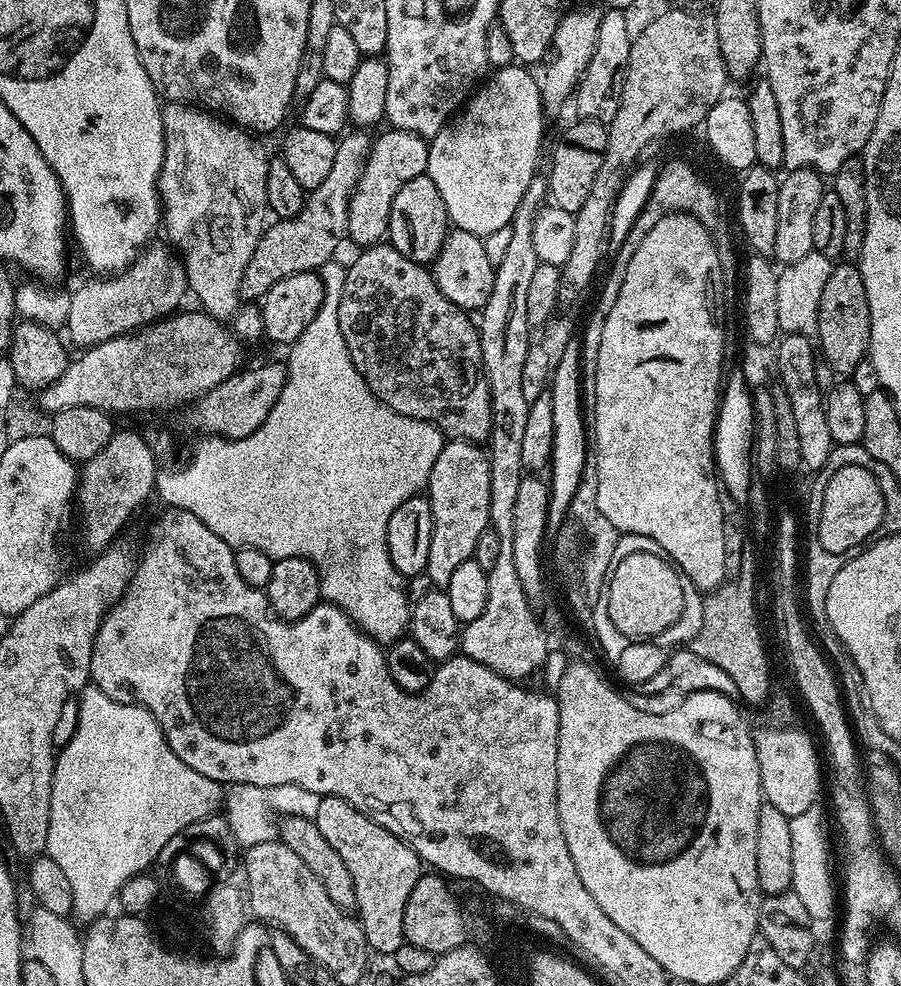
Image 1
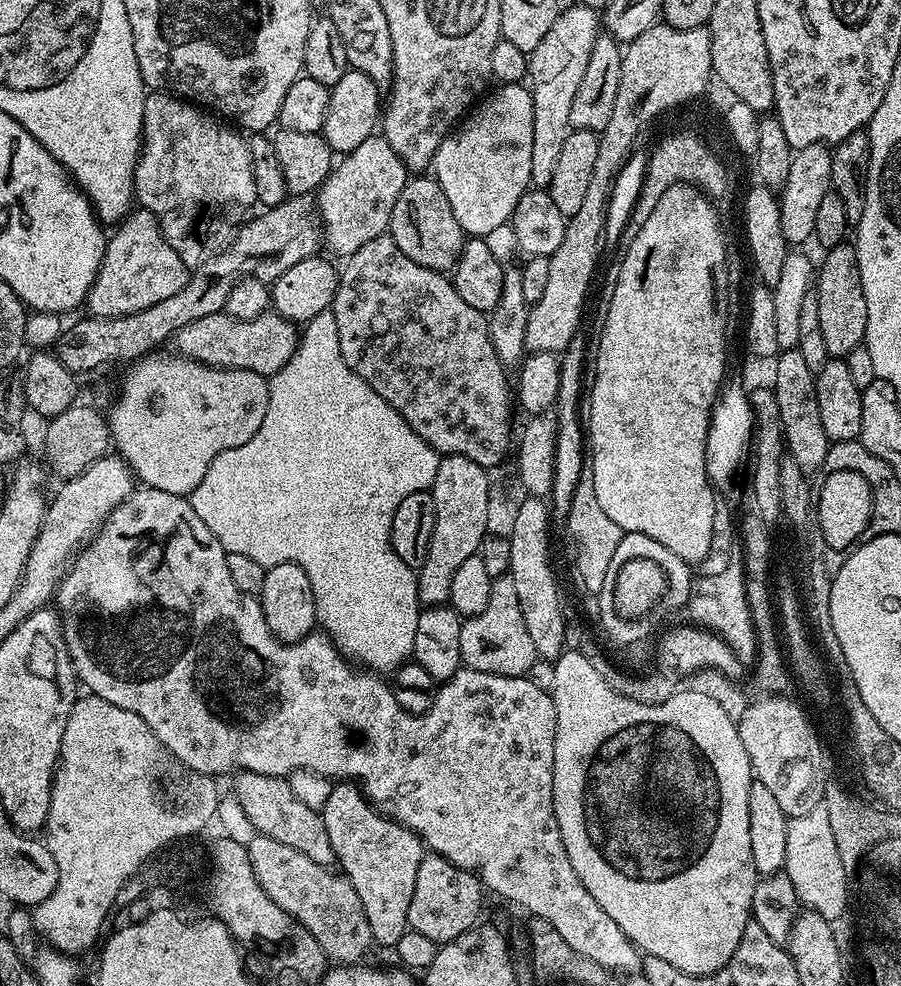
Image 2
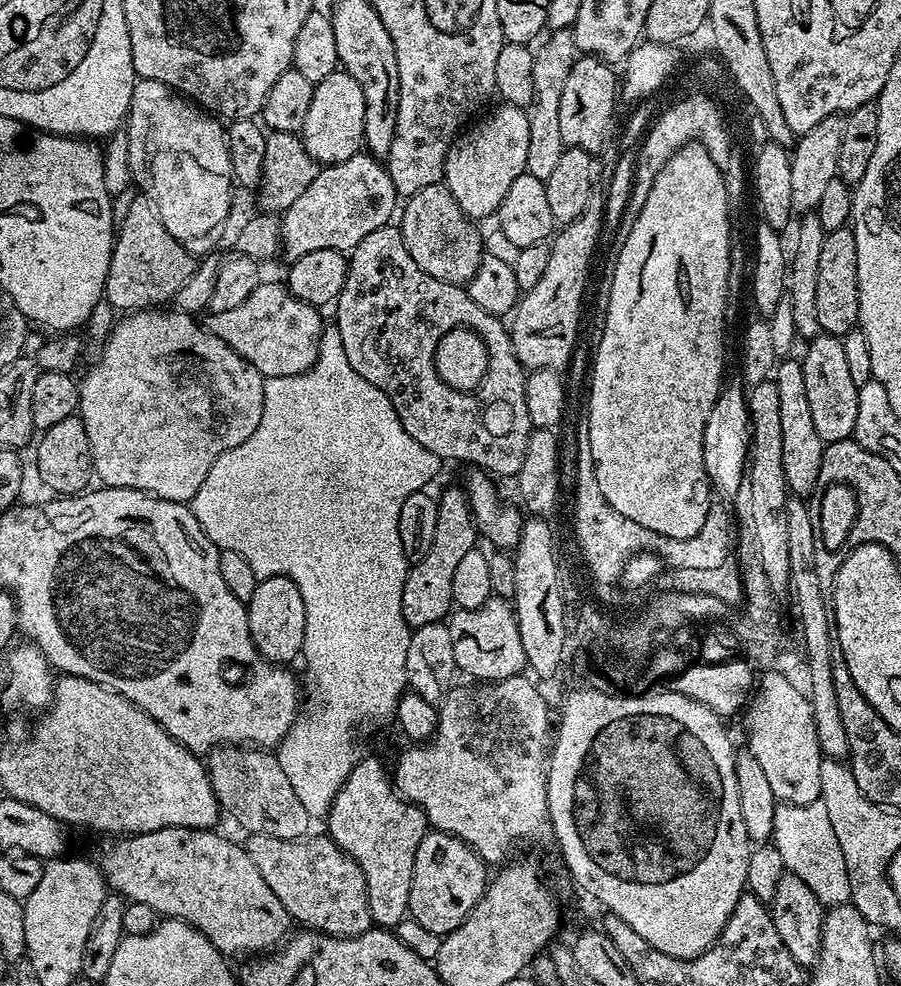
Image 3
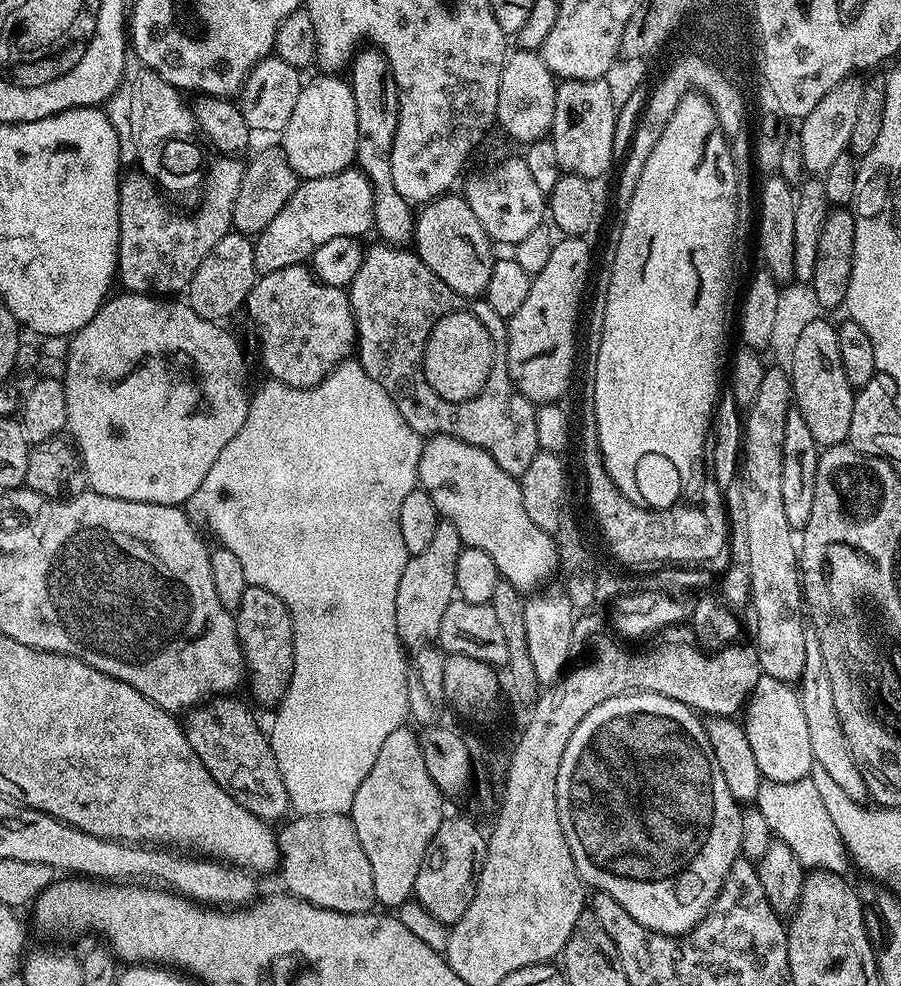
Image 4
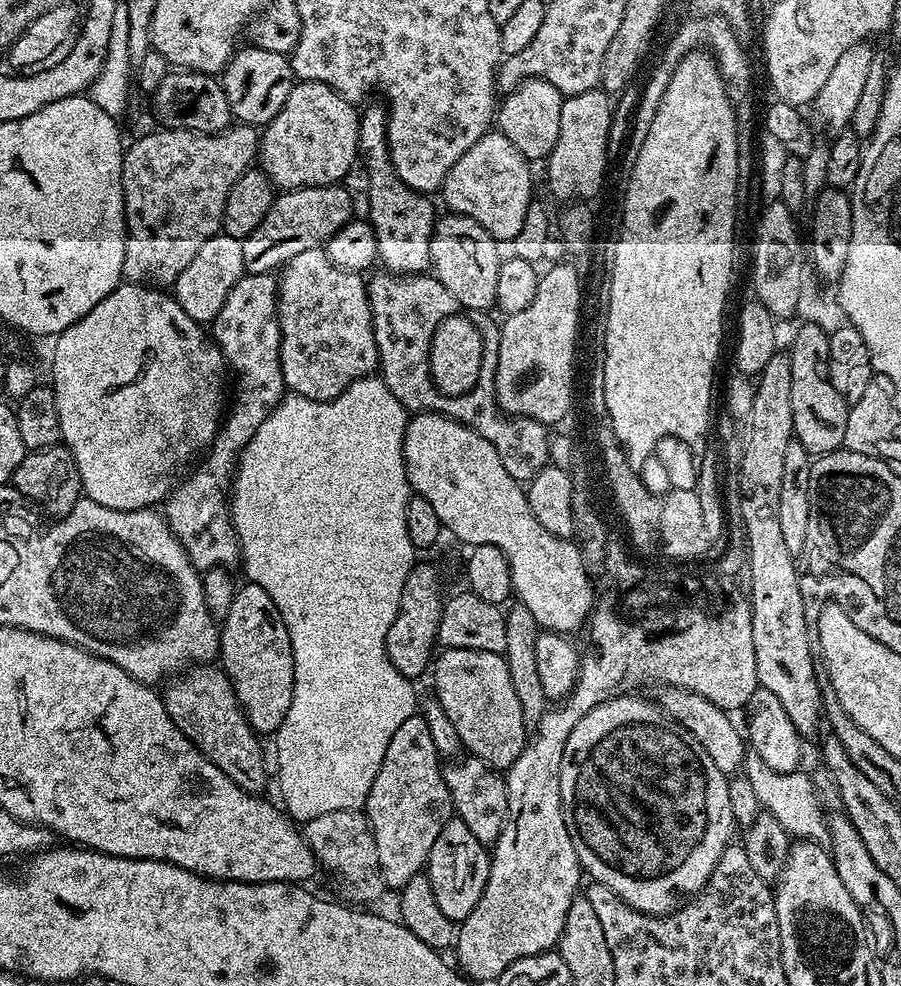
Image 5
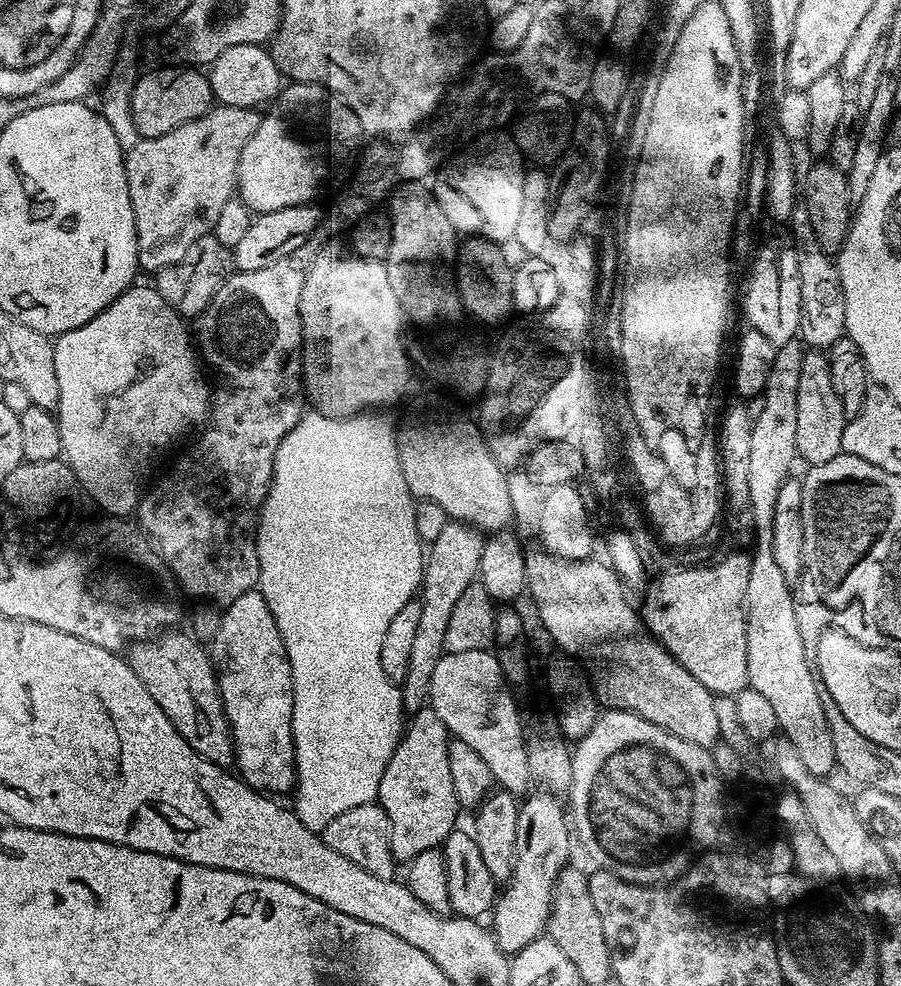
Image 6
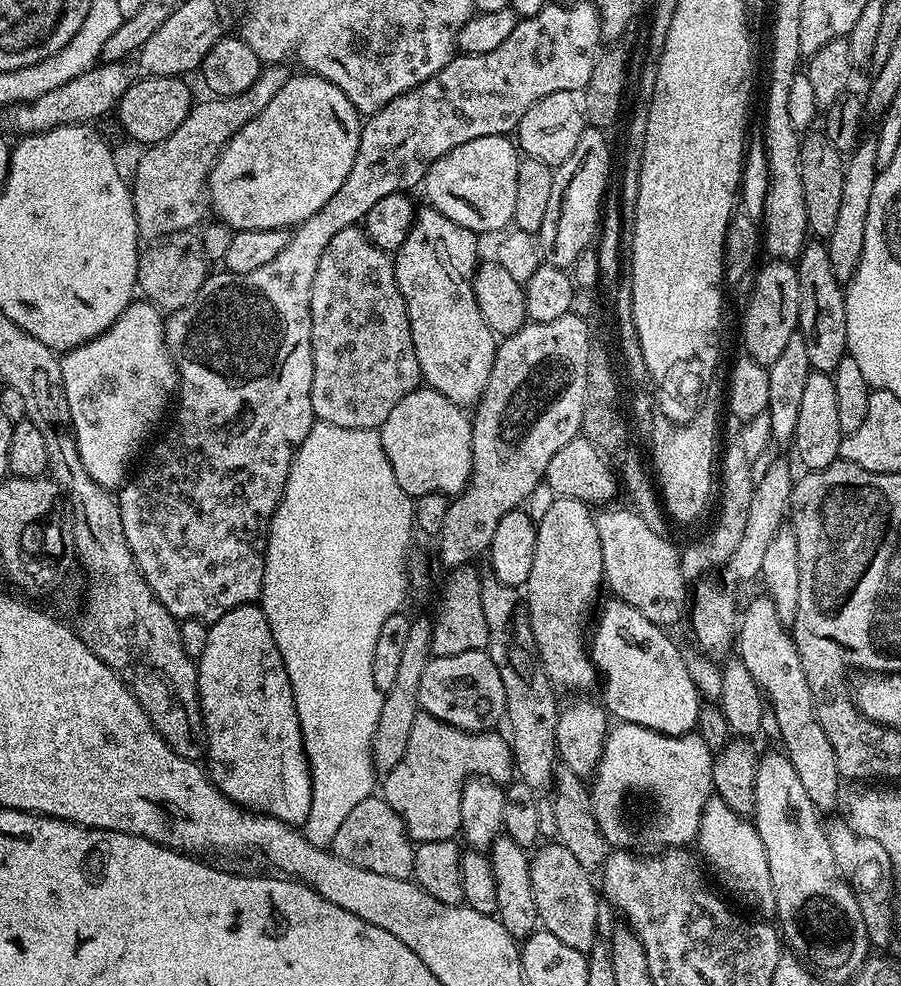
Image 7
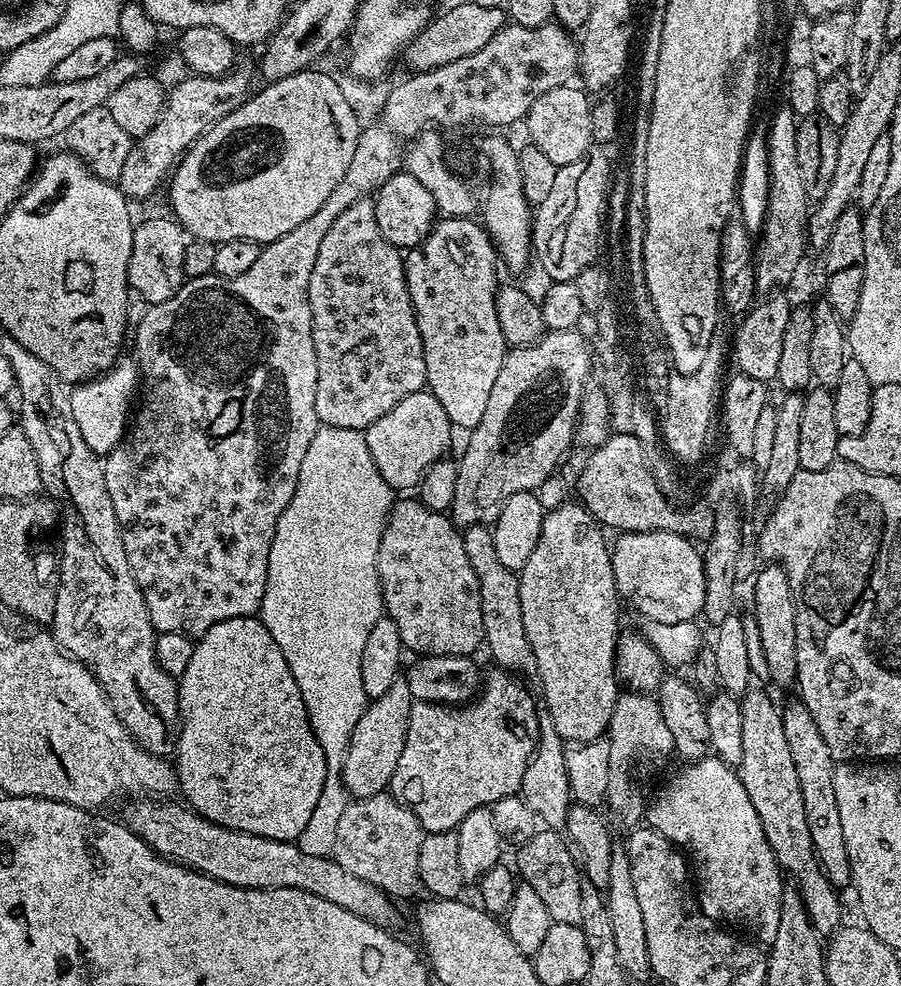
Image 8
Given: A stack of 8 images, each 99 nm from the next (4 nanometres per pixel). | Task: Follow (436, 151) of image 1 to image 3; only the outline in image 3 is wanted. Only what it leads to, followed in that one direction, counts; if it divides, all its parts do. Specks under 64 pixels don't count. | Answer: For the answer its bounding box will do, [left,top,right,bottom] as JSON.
[443,103,529,222]

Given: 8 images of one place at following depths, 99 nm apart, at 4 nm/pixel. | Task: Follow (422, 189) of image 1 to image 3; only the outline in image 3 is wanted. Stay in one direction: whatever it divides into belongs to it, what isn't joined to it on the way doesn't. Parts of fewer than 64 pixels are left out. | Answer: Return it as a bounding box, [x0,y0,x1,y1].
[398,182,485,286]

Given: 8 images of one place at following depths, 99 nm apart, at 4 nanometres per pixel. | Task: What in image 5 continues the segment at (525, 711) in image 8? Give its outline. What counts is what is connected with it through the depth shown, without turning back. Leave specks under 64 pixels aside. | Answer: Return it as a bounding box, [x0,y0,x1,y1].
[363,715,454,890]

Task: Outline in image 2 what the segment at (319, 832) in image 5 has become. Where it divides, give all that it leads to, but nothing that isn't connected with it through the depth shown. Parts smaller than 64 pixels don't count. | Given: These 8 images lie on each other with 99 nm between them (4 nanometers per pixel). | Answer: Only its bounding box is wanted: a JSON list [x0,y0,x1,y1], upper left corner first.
[247,834,374,966]

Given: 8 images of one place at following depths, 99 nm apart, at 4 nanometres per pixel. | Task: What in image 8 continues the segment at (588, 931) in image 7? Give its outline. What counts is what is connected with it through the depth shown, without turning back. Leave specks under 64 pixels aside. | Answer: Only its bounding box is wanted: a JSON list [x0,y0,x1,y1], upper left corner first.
[514,830,582,924]

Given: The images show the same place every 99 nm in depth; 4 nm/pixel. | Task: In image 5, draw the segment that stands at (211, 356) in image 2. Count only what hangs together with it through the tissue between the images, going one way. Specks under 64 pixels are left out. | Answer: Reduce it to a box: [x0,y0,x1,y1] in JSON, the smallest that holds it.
[276,247,380,400]

